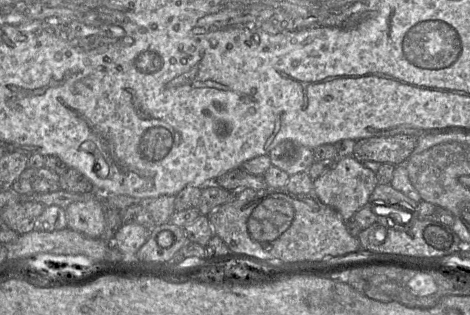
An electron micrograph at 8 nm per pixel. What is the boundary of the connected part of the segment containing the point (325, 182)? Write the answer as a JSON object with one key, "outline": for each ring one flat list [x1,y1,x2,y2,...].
{"outline":[[350,155,337,158,332,170,313,181,312,190,322,203,338,211,346,222,353,218,359,209,368,204,370,195,377,184,375,173]]}

